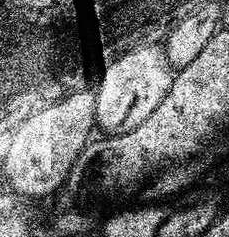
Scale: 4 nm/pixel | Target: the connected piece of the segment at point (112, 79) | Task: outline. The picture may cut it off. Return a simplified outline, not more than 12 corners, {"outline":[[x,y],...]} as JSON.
{"outline":[[155,44],[102,65],[95,123],[131,132],[169,94],[175,72]]}

